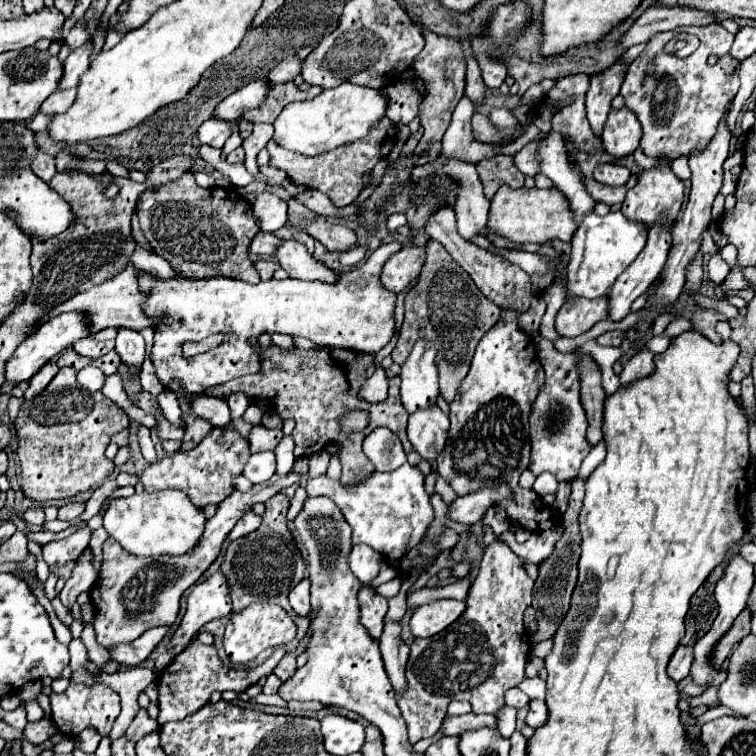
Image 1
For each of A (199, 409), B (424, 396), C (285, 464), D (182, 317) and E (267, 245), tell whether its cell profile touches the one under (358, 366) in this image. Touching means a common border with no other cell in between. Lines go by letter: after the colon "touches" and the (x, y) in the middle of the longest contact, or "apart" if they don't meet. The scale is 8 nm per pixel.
A: touches (215, 396)
B: touches (399, 396)
C: touches (294, 446)
D: touches (246, 374)
E: apart

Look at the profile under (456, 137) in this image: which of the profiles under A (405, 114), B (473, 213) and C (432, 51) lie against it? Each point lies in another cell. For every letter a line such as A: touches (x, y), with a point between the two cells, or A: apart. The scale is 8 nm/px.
A: apart
B: touches (456, 159)
C: touches (442, 136)

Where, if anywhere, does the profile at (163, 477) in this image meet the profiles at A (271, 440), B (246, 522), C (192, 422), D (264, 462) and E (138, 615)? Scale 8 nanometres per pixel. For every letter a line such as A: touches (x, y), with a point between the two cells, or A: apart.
A: touches (248, 446)
B: apart
C: touches (199, 442)
D: touches (245, 464)
E: touches (225, 497)

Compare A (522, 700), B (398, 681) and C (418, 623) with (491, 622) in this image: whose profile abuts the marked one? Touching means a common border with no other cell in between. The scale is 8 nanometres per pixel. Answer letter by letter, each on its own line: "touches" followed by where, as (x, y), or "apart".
A: touches (507, 691)
B: touches (405, 673)
C: touches (446, 626)

